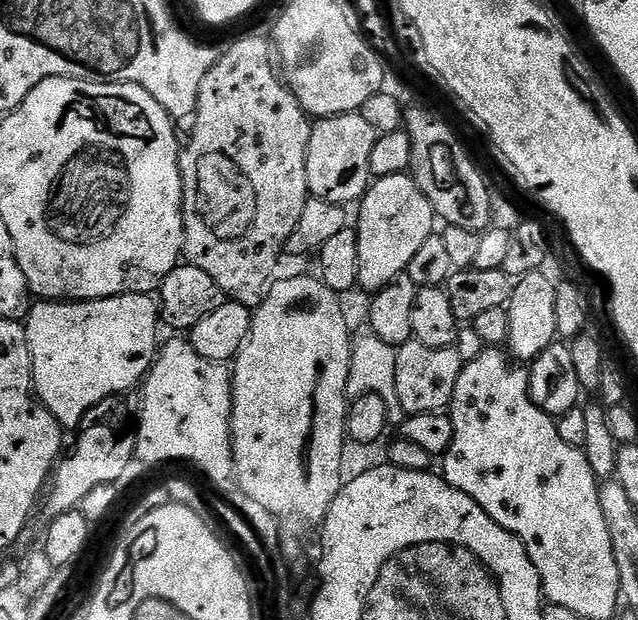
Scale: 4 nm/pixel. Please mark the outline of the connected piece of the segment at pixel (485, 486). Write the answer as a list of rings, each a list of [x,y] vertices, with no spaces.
[[[497,346],[486,347],[485,351],[479,354],[479,358],[468,361],[462,367],[459,374],[459,382],[455,382],[455,394],[453,402],[449,405],[448,415],[453,417],[453,441],[448,452],[443,457],[445,469],[443,475],[448,484],[466,492],[499,526],[503,526],[509,532],[514,532],[521,538],[531,562],[539,570],[543,592],[553,602],[573,602],[569,600],[613,600],[621,596],[621,583],[619,582],[619,566],[615,562],[615,550],[611,550],[611,534],[607,534],[607,518],[603,518],[603,506],[599,506],[599,478],[591,470],[584,451],[575,445],[568,445],[559,436],[554,417],[551,417],[537,408],[529,396],[529,372],[526,369],[516,368],[518,366],[502,349]]]

